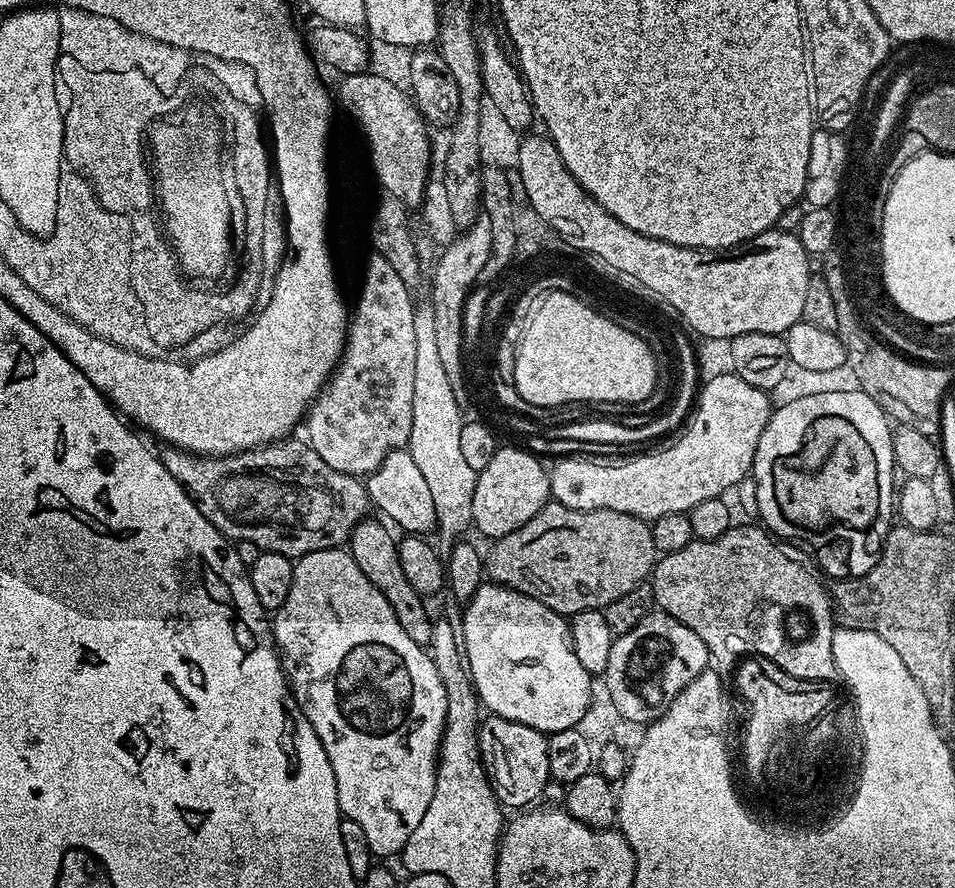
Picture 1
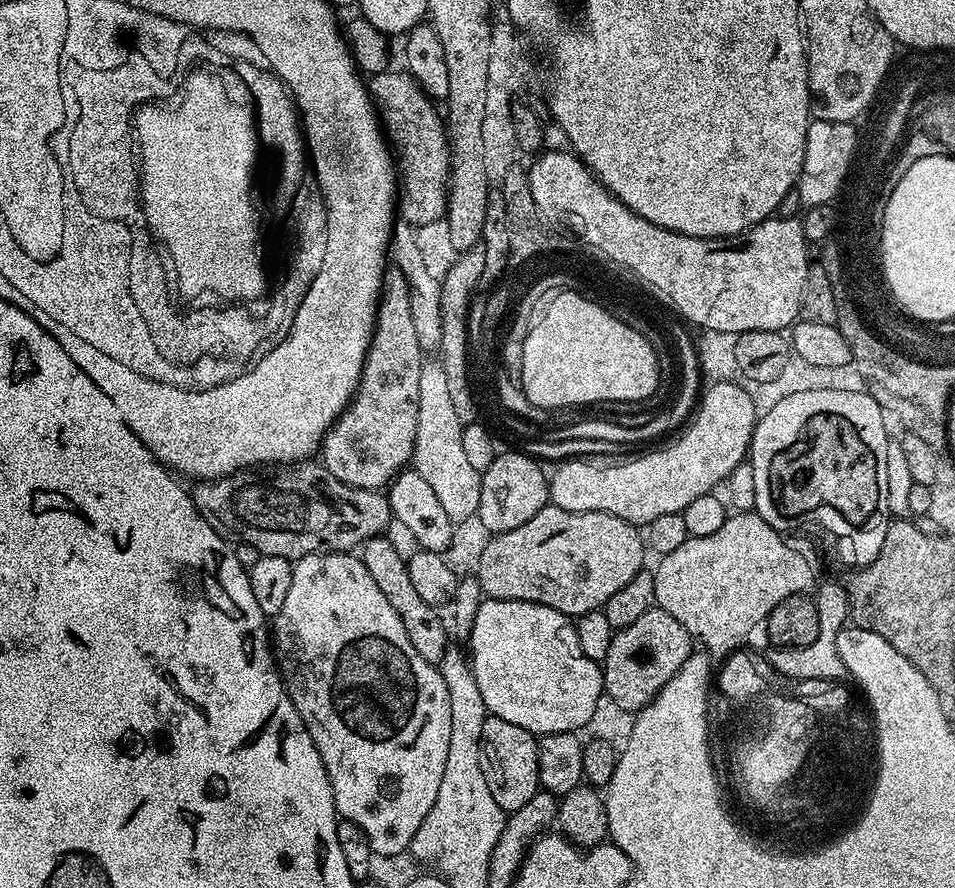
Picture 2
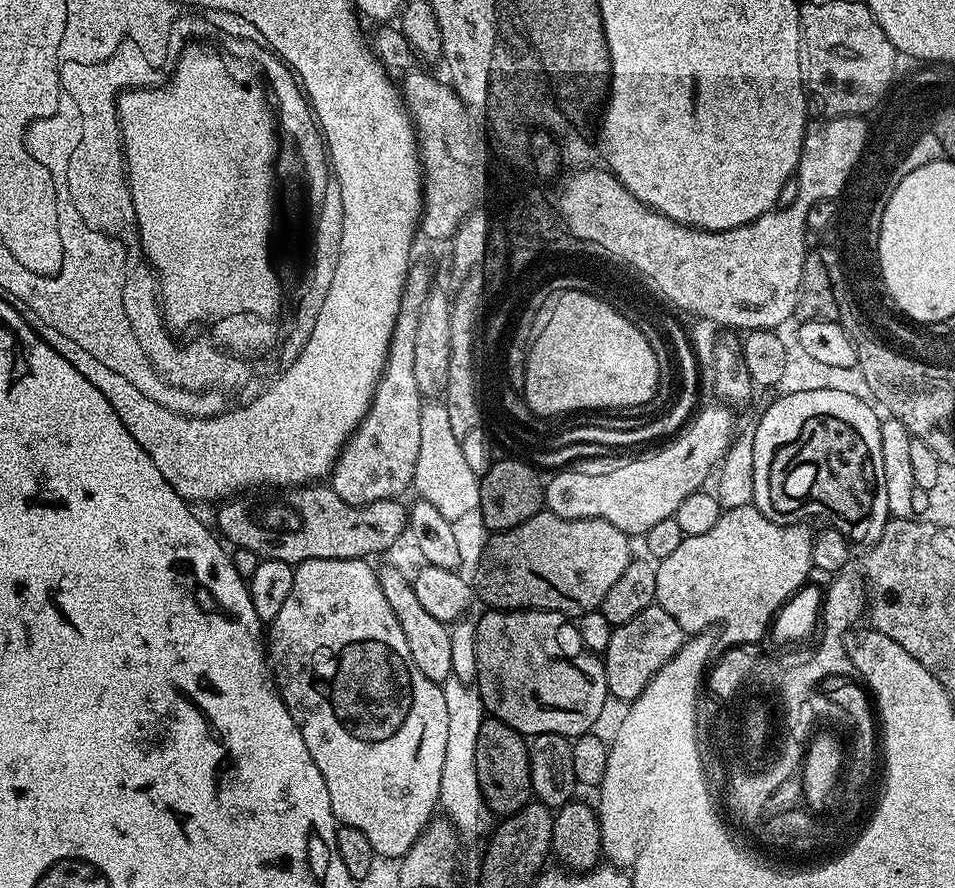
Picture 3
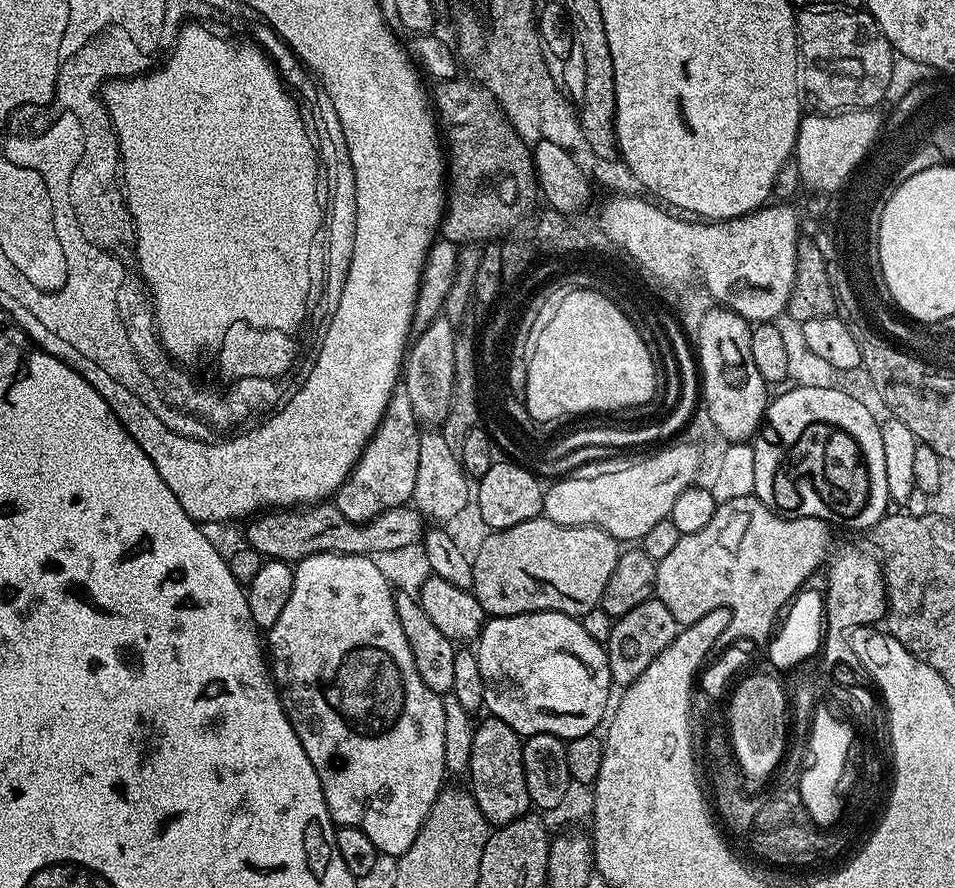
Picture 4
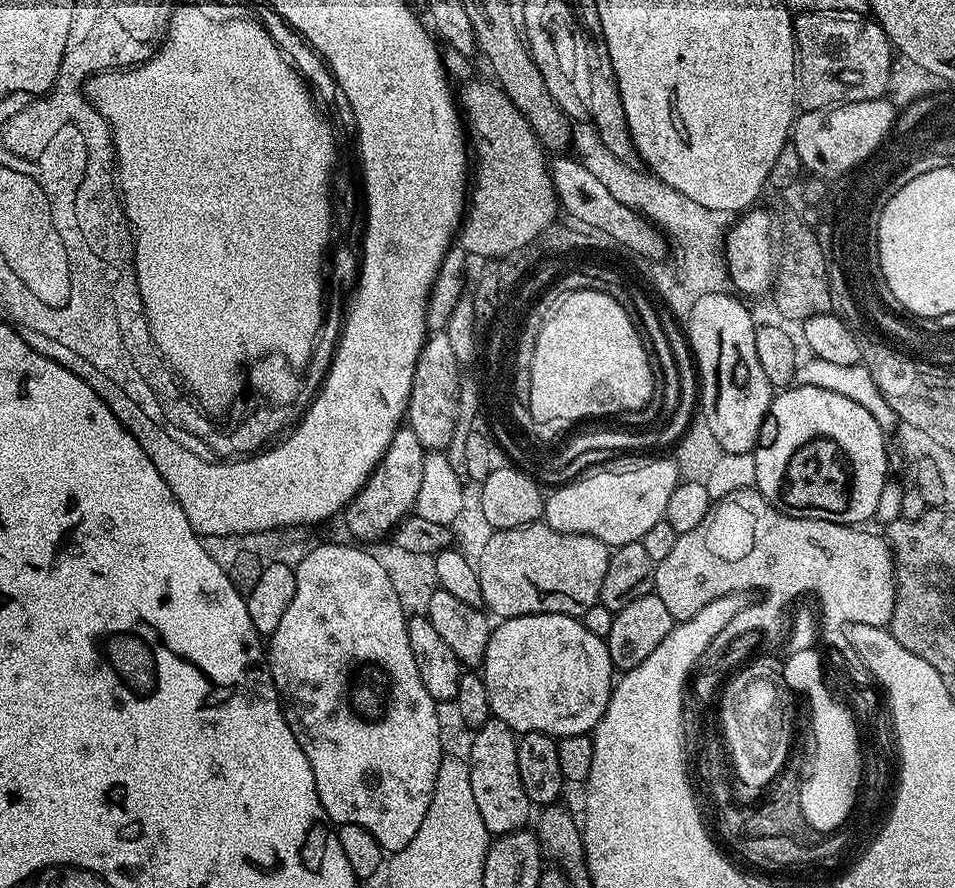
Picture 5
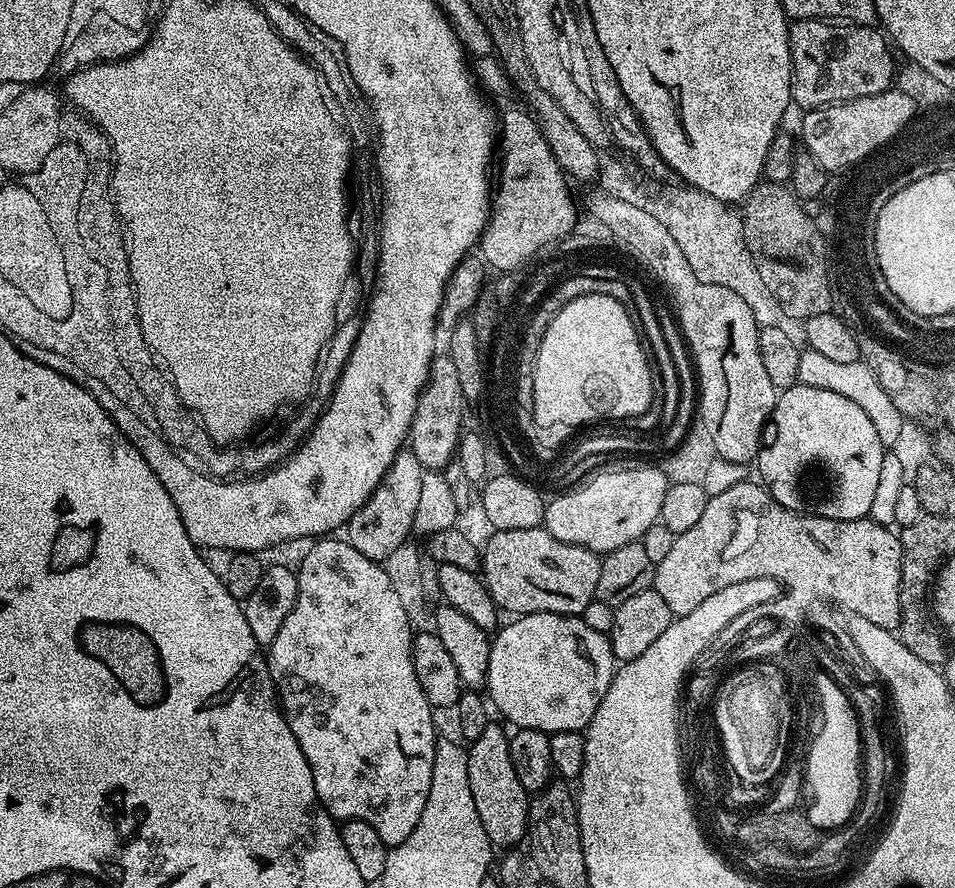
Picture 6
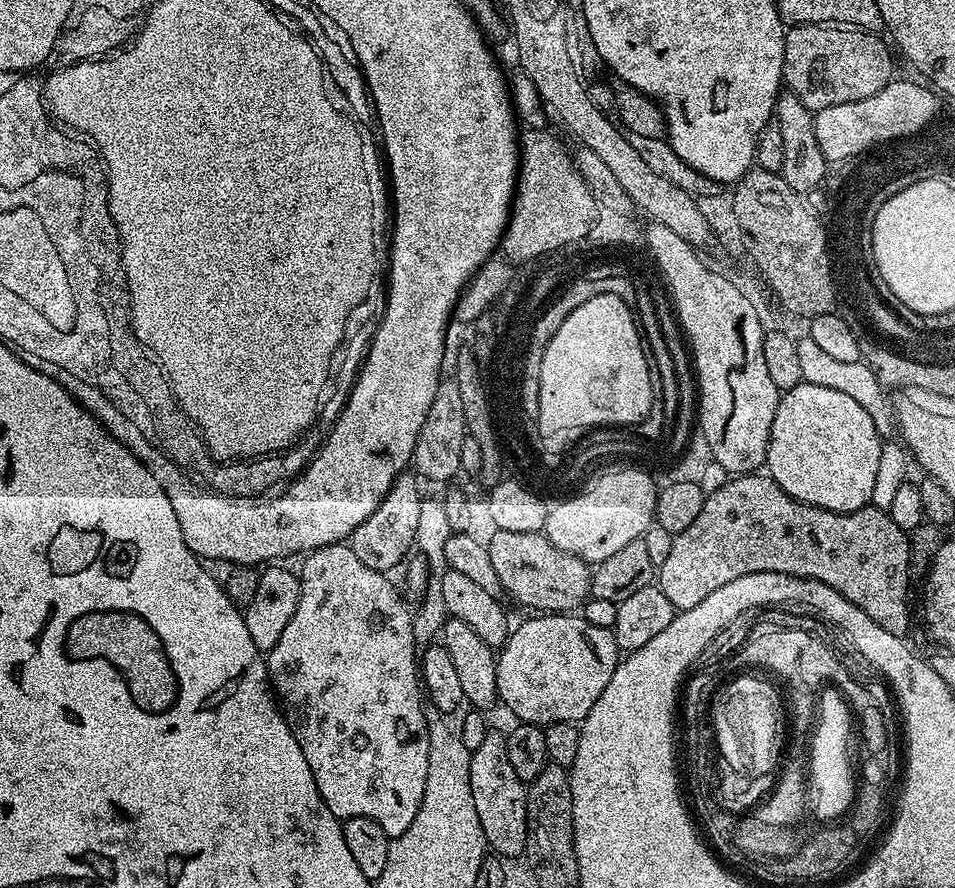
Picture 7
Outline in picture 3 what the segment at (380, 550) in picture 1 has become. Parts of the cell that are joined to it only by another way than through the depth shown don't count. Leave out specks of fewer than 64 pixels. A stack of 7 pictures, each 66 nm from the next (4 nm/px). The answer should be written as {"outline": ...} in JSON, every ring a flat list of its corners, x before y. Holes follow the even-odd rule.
{"outline":[[389,562,382,564,376,568,378,586,382,586,382,595,386,597,386,602,390,602,390,610,394,610,394,618,398,618,398,626,402,626,402,635,406,638,410,655,414,658,414,663,418,665,418,670,422,670,422,674,426,674,430,682,442,685,444,680,453,676,449,625,438,622,434,614,426,611,422,606,422,601,418,599,418,594,414,594,411,579,404,576,401,570]]}

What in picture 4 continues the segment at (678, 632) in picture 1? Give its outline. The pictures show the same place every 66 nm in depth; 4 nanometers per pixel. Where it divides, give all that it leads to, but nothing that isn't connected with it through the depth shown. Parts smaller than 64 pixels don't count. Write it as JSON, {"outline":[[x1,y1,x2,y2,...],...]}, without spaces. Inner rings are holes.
{"outline":[[655,598,634,606,630,614,615,617,606,645,613,685,633,684,642,670,646,670,646,666,650,666,650,662,654,662,654,658,658,658,658,654,670,646,670,642,674,642,677,631,674,614,670,614,670,610,666,610,666,606,662,606,662,602]]}

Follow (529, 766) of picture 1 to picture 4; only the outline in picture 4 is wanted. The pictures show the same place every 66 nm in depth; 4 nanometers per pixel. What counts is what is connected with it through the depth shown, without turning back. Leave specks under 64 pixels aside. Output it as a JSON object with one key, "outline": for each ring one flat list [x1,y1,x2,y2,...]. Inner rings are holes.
{"outline":[[485,715,485,720,475,725,473,745,470,746,467,778,472,779,470,791,476,799,478,810,488,819,489,825,501,826,514,822,530,812,526,790,526,774,522,770,522,737,506,722,496,716]]}

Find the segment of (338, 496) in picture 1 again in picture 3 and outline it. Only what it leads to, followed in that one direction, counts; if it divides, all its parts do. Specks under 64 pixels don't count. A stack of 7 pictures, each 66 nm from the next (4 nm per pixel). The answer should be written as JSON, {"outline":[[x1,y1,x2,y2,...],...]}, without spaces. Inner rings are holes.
{"outline":[[311,482,301,487,283,490,248,490,235,498,229,498,219,505,215,527,229,545,254,550,265,560,277,560,293,566,307,560,362,560,387,553,394,540,408,528,408,508,400,505,399,499,379,500,369,504,351,504,338,498,327,483]]}

